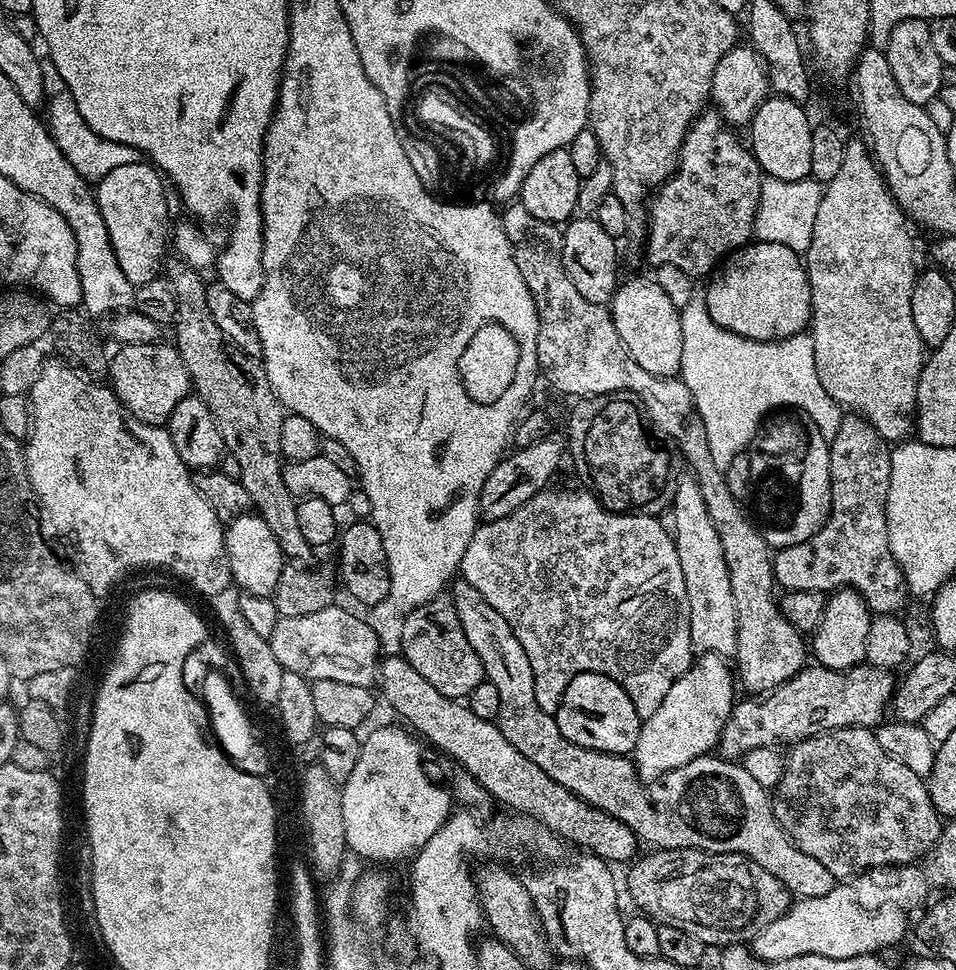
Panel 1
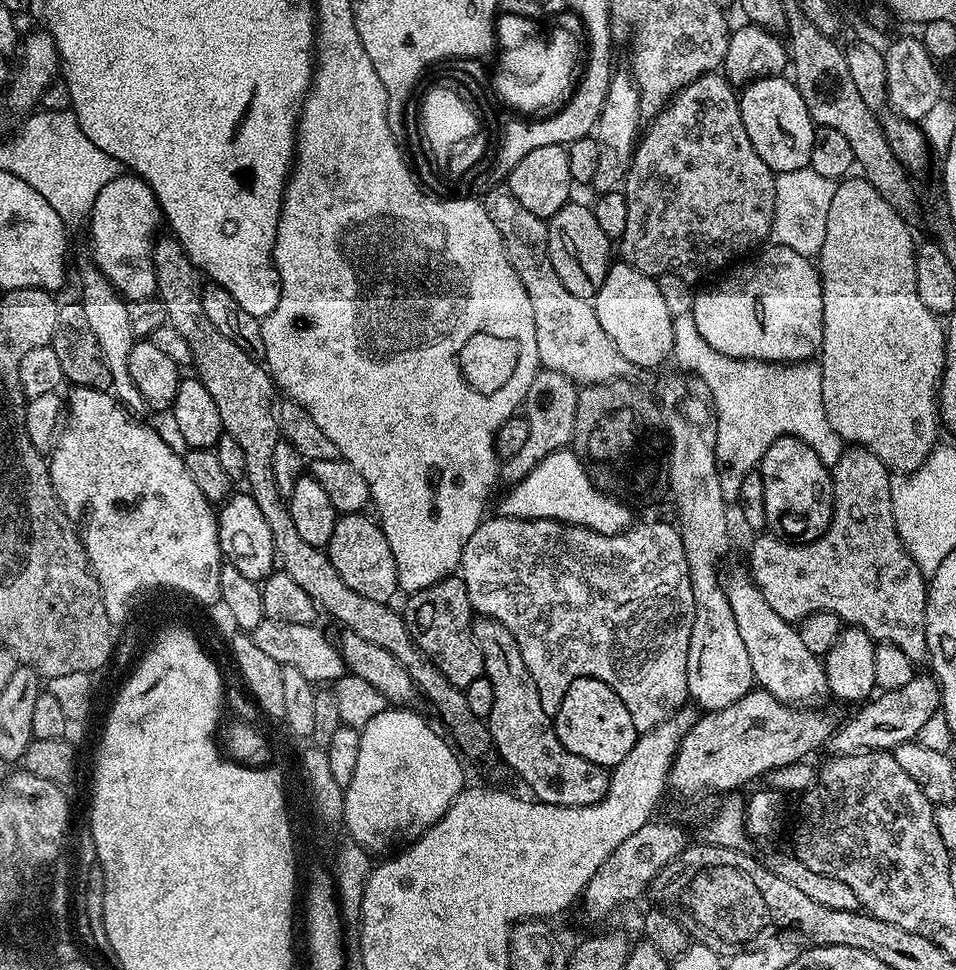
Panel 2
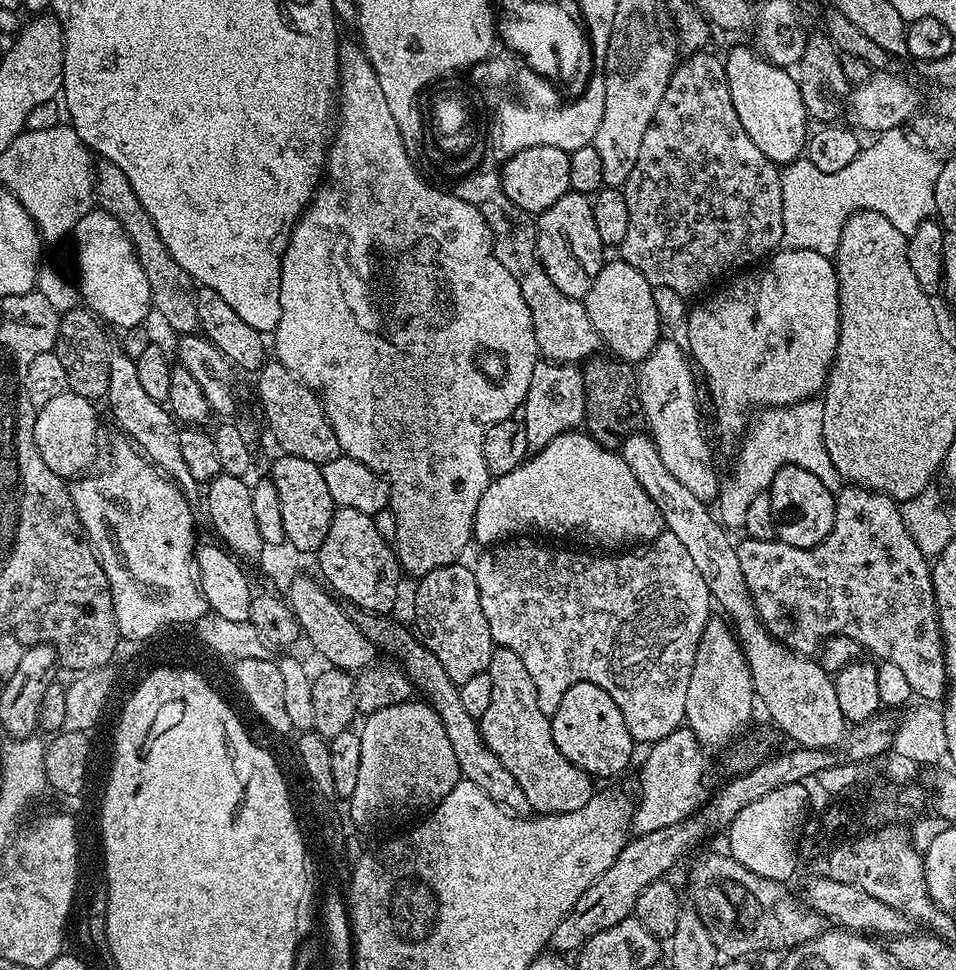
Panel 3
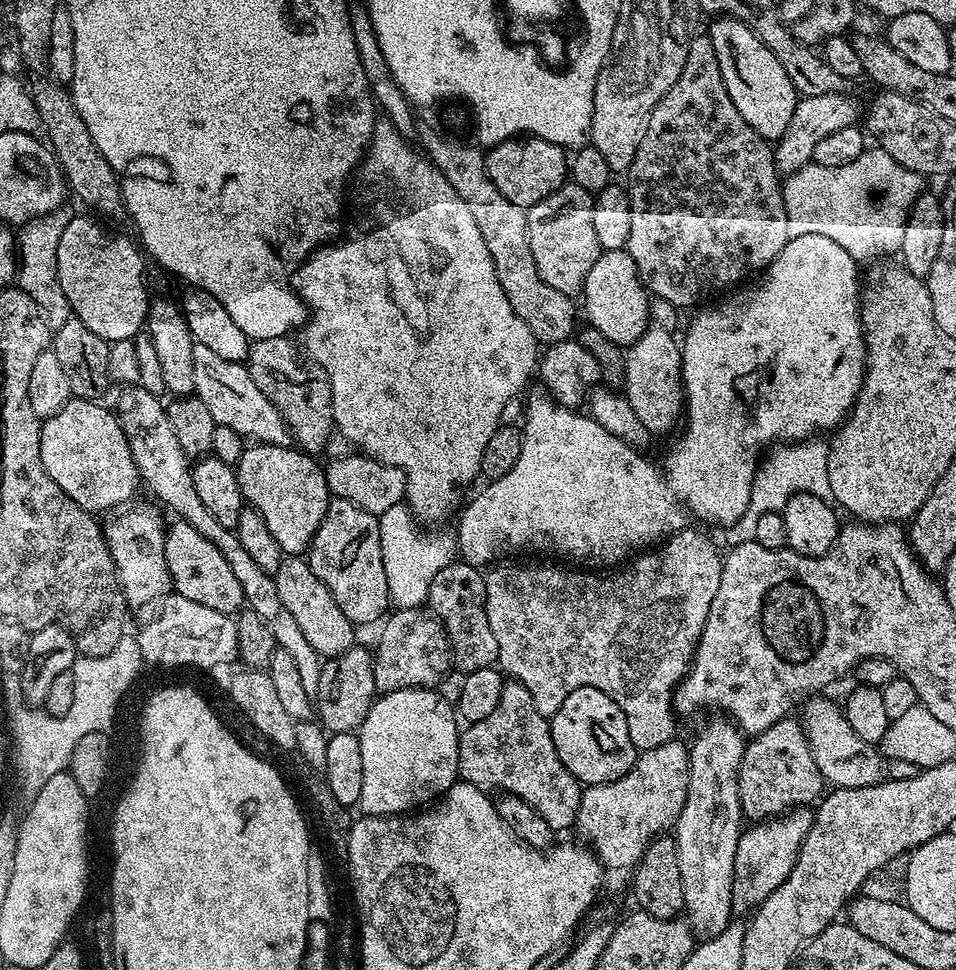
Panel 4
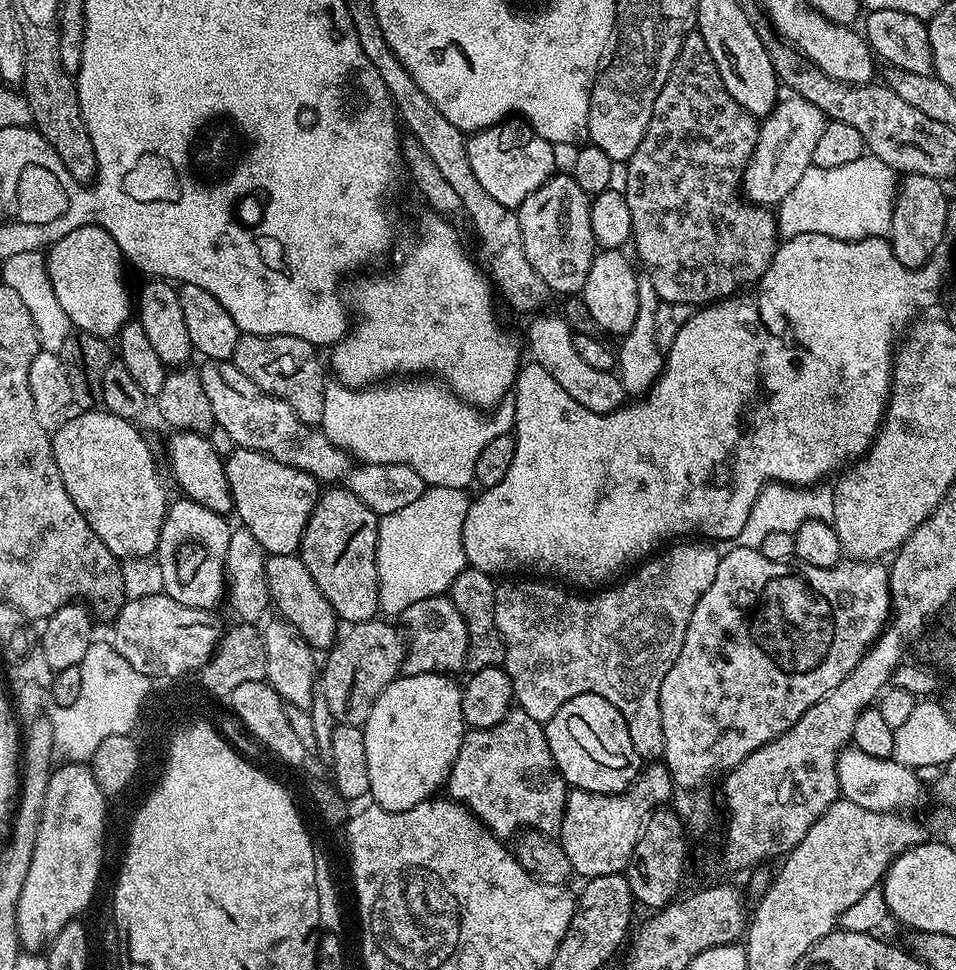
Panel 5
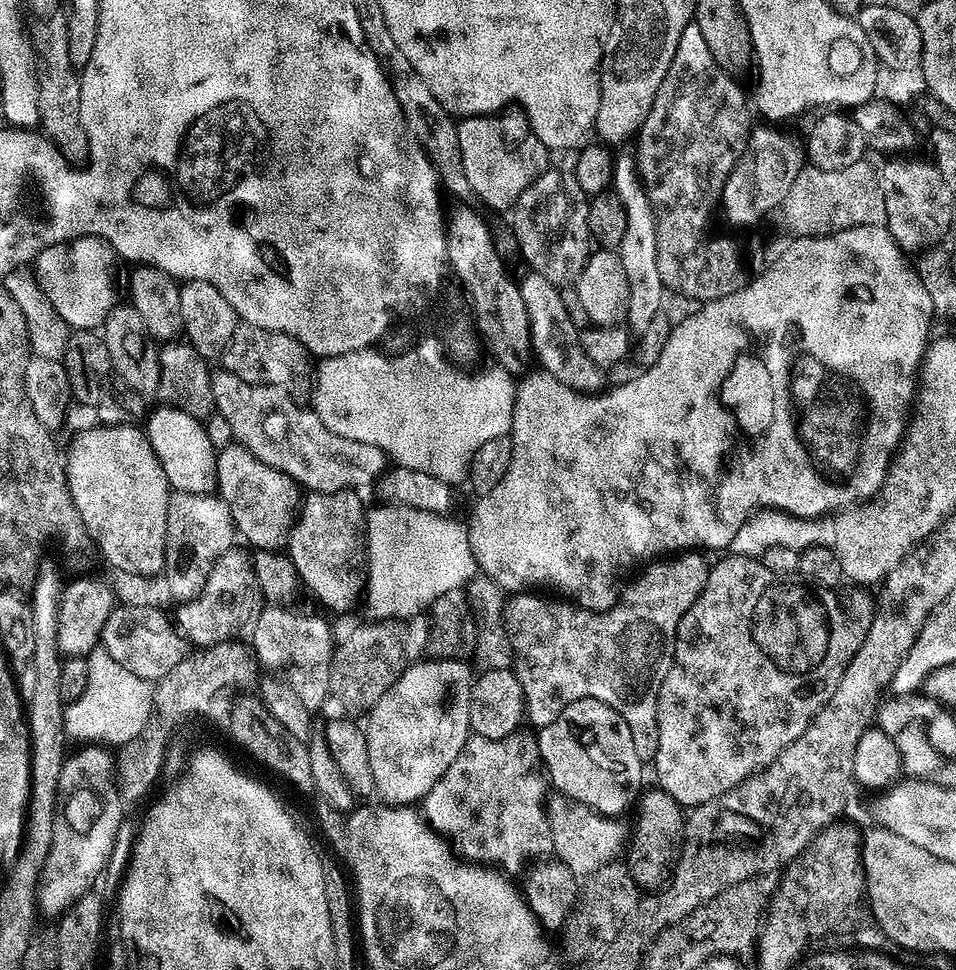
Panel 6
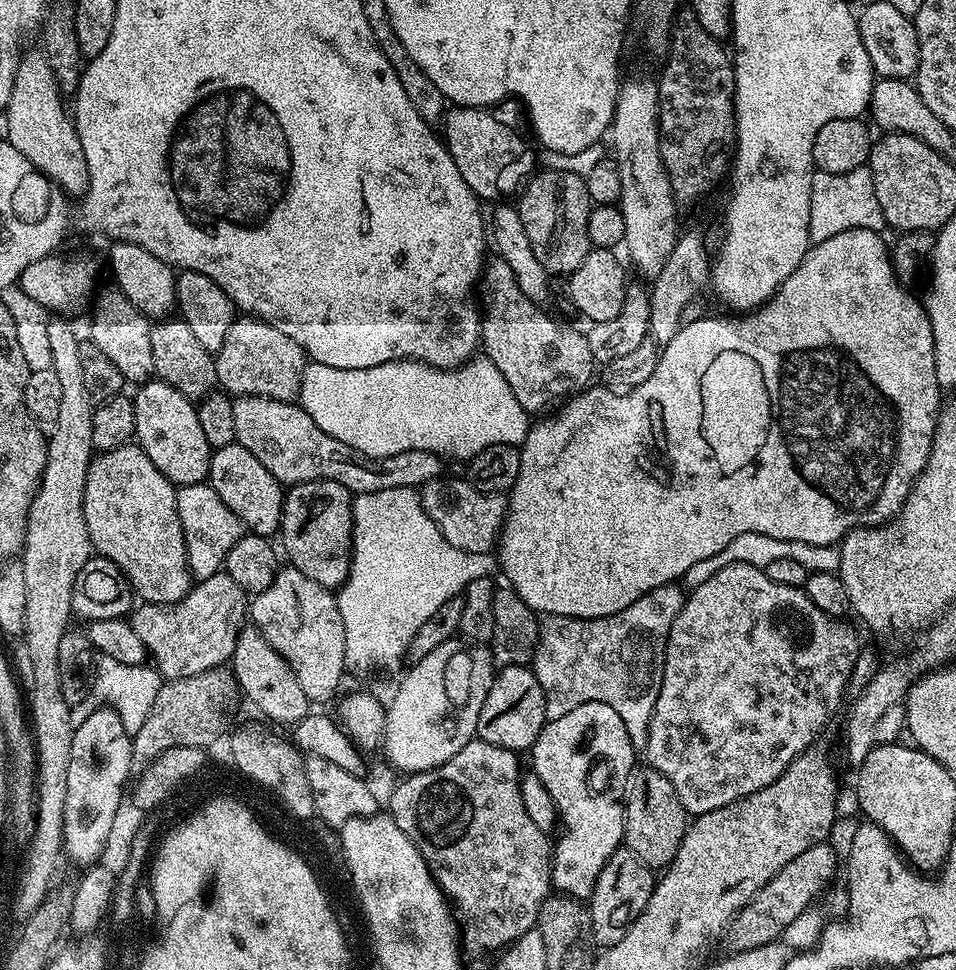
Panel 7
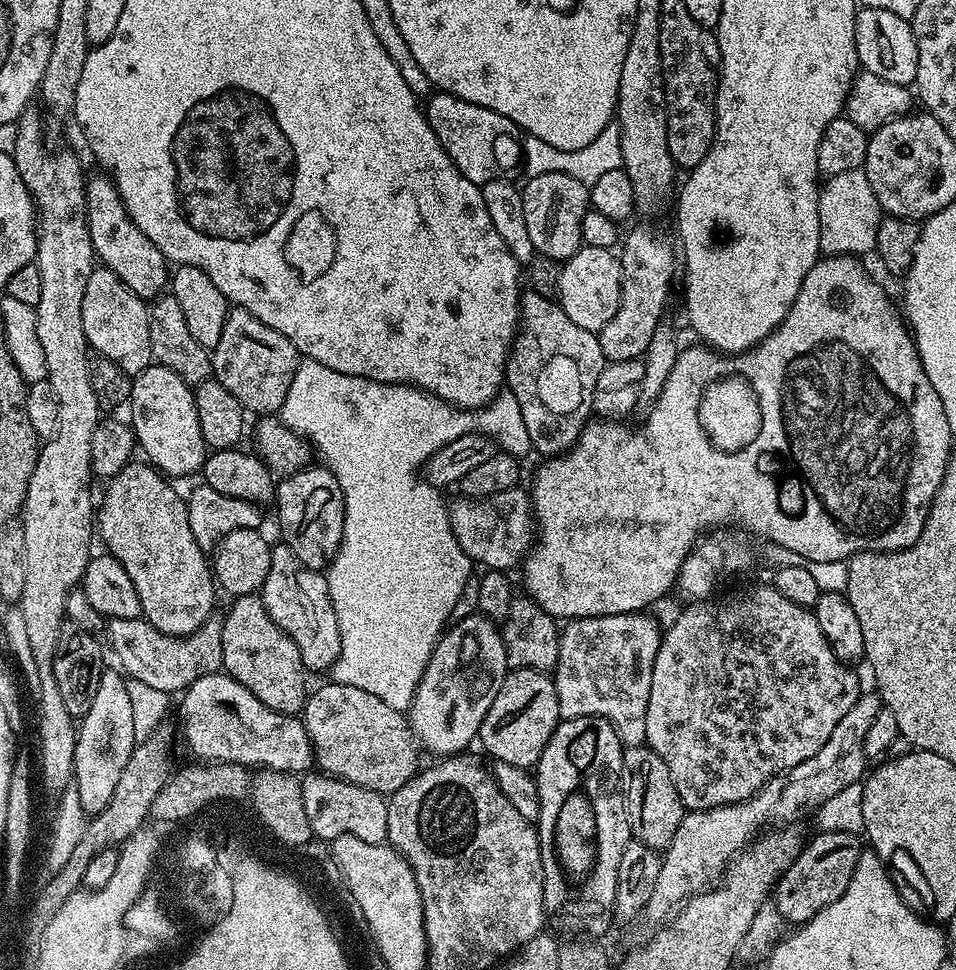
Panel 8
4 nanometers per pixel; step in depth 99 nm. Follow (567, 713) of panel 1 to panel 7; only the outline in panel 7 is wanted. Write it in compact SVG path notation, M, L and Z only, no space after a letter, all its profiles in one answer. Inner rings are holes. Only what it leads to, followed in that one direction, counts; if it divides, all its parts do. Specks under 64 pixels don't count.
M586 702L582 706L574 706L574 710L570 710L570 714L562 714L562 718L554 718L548 720L544 725L544 729L538 734L538 738L532 744L530 749L532 755L531 771L542 782L542 786L546 786L546 790L550 794L552 801L556 803L556 808L562 823L564 824L564 834L554 840L552 849L552 887L557 893L573 898L591 897L598 874L602 874L602 866L606 866L606 862L616 852L616 849L624 844L624 801L626 799L626 789L628 786L628 777L634 771L634 765L637 763L637 749L632 747L632 739L630 734L626 734L626 722L622 722L622 718L618 718L618 713L611 706L606 706L606 702Z

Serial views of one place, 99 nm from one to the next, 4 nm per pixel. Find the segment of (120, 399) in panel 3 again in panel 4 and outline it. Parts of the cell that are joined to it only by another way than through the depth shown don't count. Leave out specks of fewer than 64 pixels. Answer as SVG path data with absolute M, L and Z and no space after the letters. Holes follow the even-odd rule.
M128 386L121 392L124 393L121 394L120 401L114 404L116 421L122 426L122 434L126 434L126 442L130 442L130 454L136 463L141 485L145 489L148 487L157 496L155 499L165 509L168 507L173 512L176 520L185 520L187 524L194 526L194 530L198 530L198 534L202 534L202 538L210 538L210 542L218 546L226 562L230 562L230 571L238 581L238 586L242 586L247 611L258 614L258 618L262 618L262 622L270 626L270 634L274 634L277 649L294 658L294 666L298 666L298 675L302 677L302 687L305 688L306 694L316 697L318 678L322 673L322 658L316 653L314 646L306 642L297 620L289 614L286 606L278 599L275 575L262 571L249 558L246 550L242 550L235 531L222 526L222 522L218 522L218 518L210 514L210 509L204 505L202 498L198 498L198 490L194 490L190 457L184 453L182 445L174 435L174 426L170 426L165 401L139 386Z

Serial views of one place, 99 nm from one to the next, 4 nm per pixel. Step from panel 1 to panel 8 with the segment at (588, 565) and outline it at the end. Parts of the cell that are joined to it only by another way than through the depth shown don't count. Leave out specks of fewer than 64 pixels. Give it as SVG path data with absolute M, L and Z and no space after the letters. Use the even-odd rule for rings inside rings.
M647 611L627 612L626 614L614 614L613 616L584 616L581 620L569 620L563 625L560 633L560 649L558 650L558 662L554 669L554 683L558 694L558 710L565 720L573 720L579 716L597 716L606 718L614 726L621 745L624 748L638 748L646 741L646 706L650 706L650 682L654 670L654 658L658 654L660 637L662 635L662 624L654 617L648 616Z

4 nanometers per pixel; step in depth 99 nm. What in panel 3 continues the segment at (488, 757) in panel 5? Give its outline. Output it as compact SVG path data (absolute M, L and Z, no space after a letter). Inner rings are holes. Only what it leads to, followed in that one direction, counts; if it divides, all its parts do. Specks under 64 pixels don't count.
M493 647L488 673L490 682L494 682L490 707L478 721L486 747L514 774L533 813L553 816L582 810L594 794L593 777L574 766L574 762L554 746L552 721L538 707L538 690L522 658L509 648Z

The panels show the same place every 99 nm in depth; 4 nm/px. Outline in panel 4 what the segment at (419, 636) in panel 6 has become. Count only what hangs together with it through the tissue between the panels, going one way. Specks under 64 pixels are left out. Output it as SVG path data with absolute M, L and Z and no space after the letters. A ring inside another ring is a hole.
M353 645L342 655L329 657L321 665L318 694L314 697L314 710L318 722L328 733L353 732L359 729L376 697L371 651Z

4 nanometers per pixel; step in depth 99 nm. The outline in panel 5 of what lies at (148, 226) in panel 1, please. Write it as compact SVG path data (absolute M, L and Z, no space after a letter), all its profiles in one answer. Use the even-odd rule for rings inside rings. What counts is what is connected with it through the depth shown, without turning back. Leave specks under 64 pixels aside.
M87 224L51 245L46 259L54 294L75 329L105 338L115 337L129 323L130 296L126 292L121 248L106 230Z

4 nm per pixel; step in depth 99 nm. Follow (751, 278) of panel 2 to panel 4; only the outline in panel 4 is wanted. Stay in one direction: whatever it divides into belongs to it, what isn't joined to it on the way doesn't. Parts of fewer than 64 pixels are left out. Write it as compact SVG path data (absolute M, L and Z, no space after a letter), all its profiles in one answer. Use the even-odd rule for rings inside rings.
M822 234L794 236L786 242L782 254L778 254L778 258L774 258L774 262L770 262L764 269L762 275L757 279L761 280L753 288L741 287L736 290L741 290L741 292L733 291L728 294L733 294L733 296L726 297L721 304L716 304L713 308L701 307L699 309L701 312L693 318L684 340L682 336L680 357L682 358L686 415L682 420L684 433L677 438L676 445L672 448L672 488L676 491L678 499L688 503L689 510L698 519L705 520L708 524L720 524L719 526L736 524L738 518L742 518L742 514L746 514L746 510L750 506L750 490L765 449L777 442L795 442L807 440L817 434L824 434L820 432L829 431L828 433L831 433L847 420L848 413L856 404L856 395L860 393L860 387L864 381L864 361L866 359L864 327L860 325L862 272L860 276L860 272L856 268L859 268L858 261L850 254L846 254L846 250L842 250L842 246L838 246L838 242L825 238Z

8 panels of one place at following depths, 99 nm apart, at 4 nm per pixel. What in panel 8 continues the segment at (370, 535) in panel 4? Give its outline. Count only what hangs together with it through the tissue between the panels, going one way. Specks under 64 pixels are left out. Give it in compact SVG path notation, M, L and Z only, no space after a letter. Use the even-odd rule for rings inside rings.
M309 466L301 472L294 472L283 477L284 481L276 484L274 505L276 504L276 516L280 519L280 532L283 543L288 545L294 554L298 554L298 562L317 570L327 569L328 565L338 554L342 542L342 530L344 529L344 495L340 489L338 478L327 466Z

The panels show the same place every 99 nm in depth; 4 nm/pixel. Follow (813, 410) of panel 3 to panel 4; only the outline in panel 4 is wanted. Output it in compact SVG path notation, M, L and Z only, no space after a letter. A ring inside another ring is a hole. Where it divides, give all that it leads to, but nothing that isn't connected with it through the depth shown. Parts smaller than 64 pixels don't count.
M809 438L795 442L784 442L773 447L763 457L757 467L756 477L750 490L750 506L736 524L729 524L723 529L725 545L728 548L742 542L754 540L754 529L762 514L783 513L786 502L799 492L809 492L815 496L831 497L830 474L828 473L828 444L820 438ZM773 451L773 452L772 452ZM772 452L772 453L771 453ZM769 455L769 456L768 456Z

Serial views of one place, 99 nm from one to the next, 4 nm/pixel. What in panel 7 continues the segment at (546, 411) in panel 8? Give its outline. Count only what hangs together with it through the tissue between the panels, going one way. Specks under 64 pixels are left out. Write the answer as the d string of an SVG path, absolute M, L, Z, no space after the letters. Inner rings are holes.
M493 255L484 265L482 279L478 285L479 291L484 291L482 296L482 319L480 321L481 343L483 353L494 366L501 371L503 378L510 385L514 398L530 414L542 414L550 404L559 403L579 391L583 391L591 383L593 370L596 363L590 354L587 335L560 320L555 320L541 305L535 304L522 292L518 286L518 278L510 271L510 266L502 262L502 258Z

